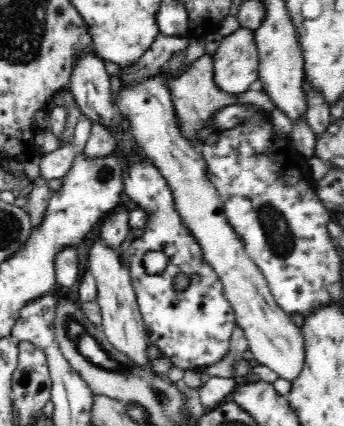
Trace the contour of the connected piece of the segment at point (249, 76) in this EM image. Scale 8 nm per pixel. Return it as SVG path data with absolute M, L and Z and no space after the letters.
M240 27L224 36L212 55L213 79L218 90L237 95L259 80L259 54L254 32Z

